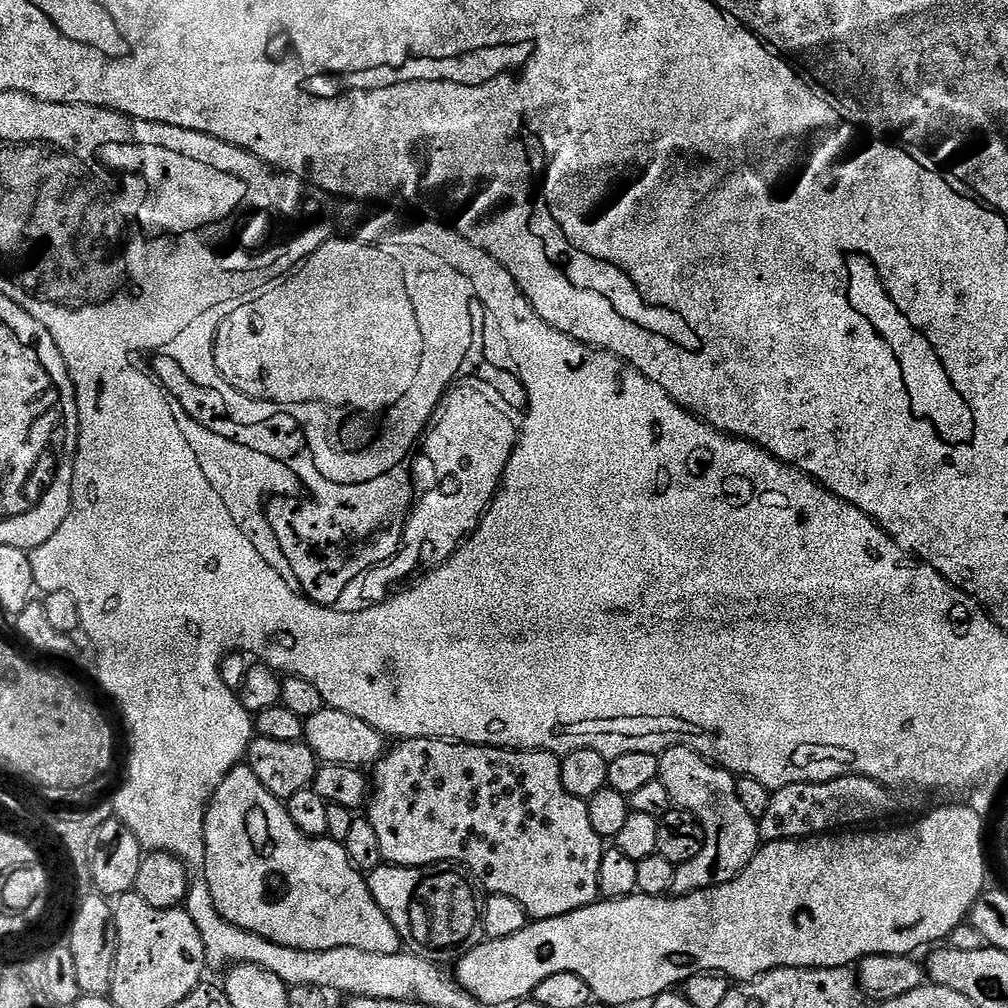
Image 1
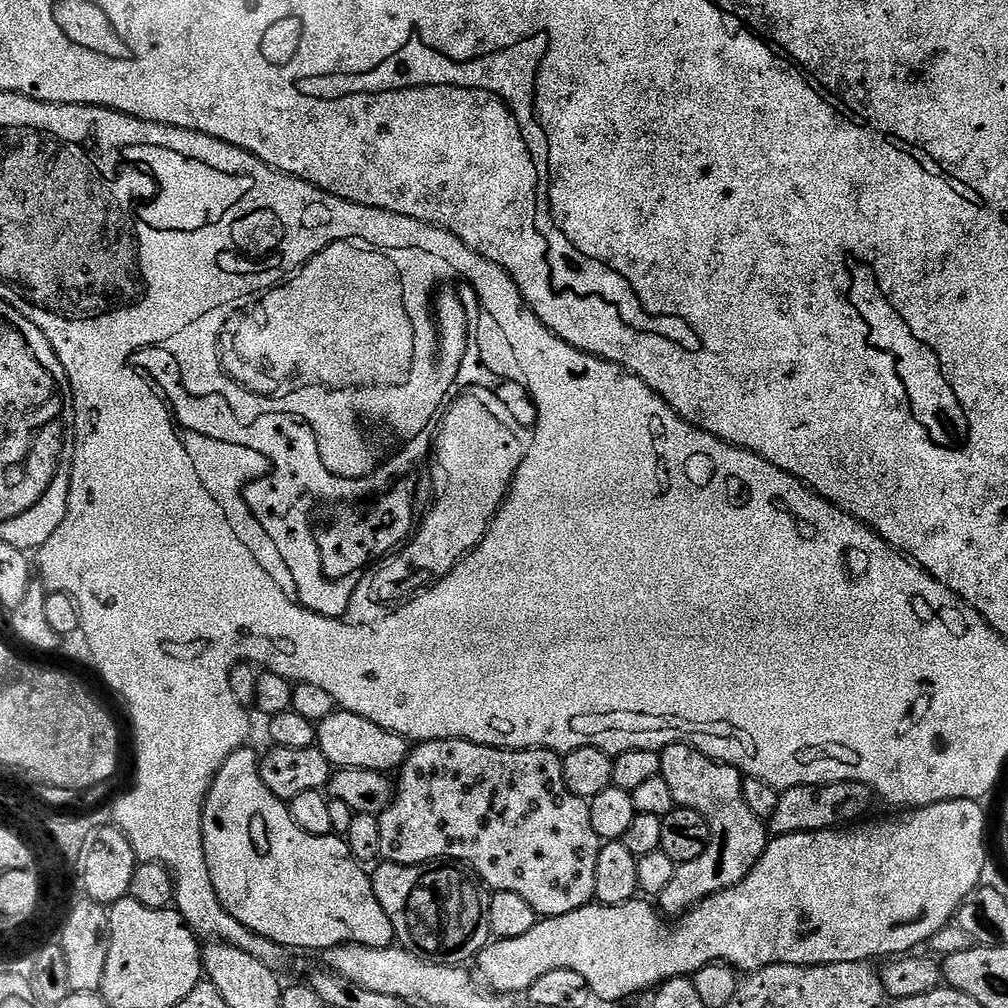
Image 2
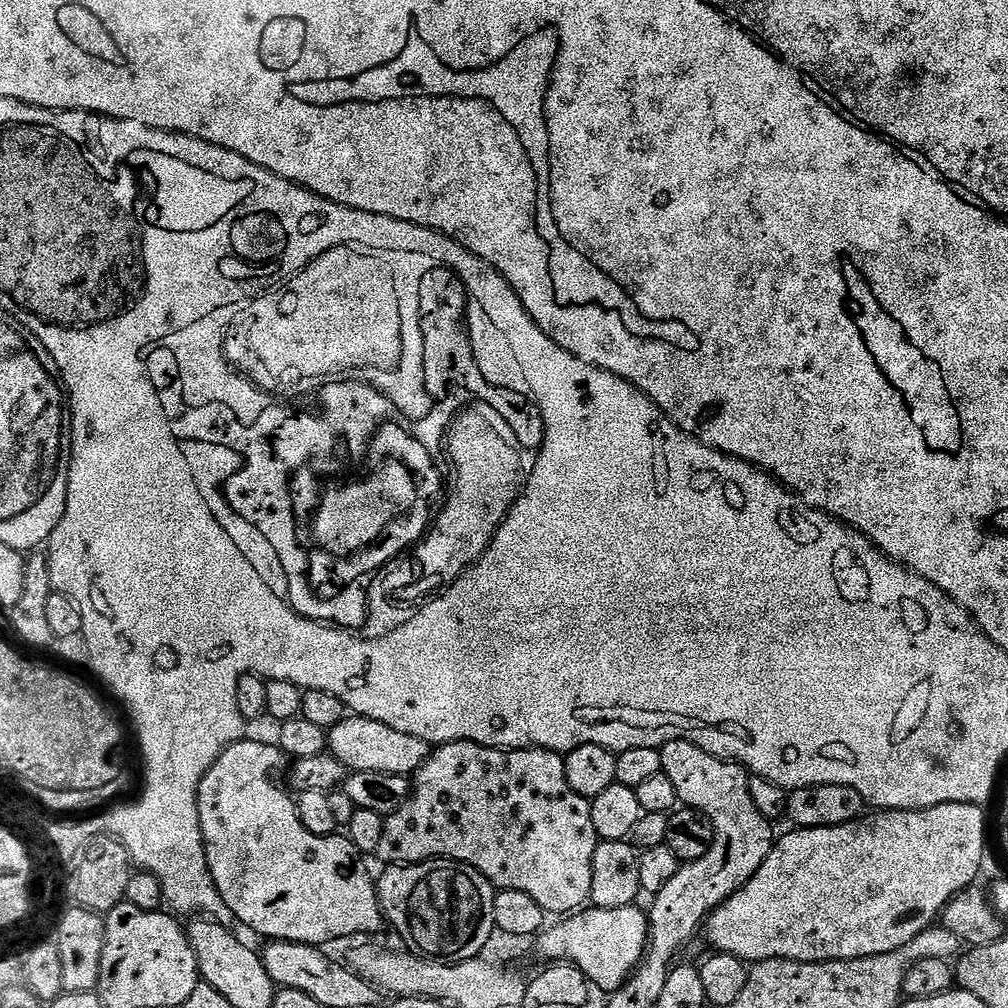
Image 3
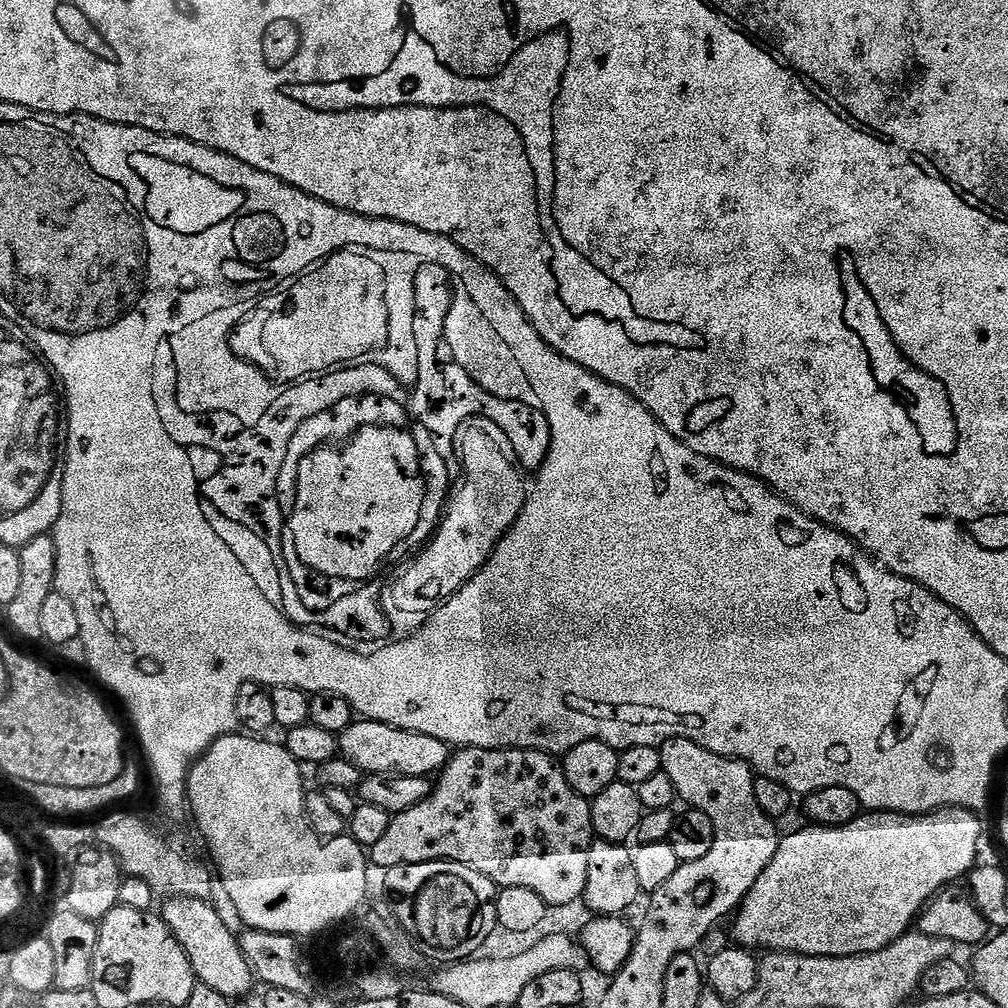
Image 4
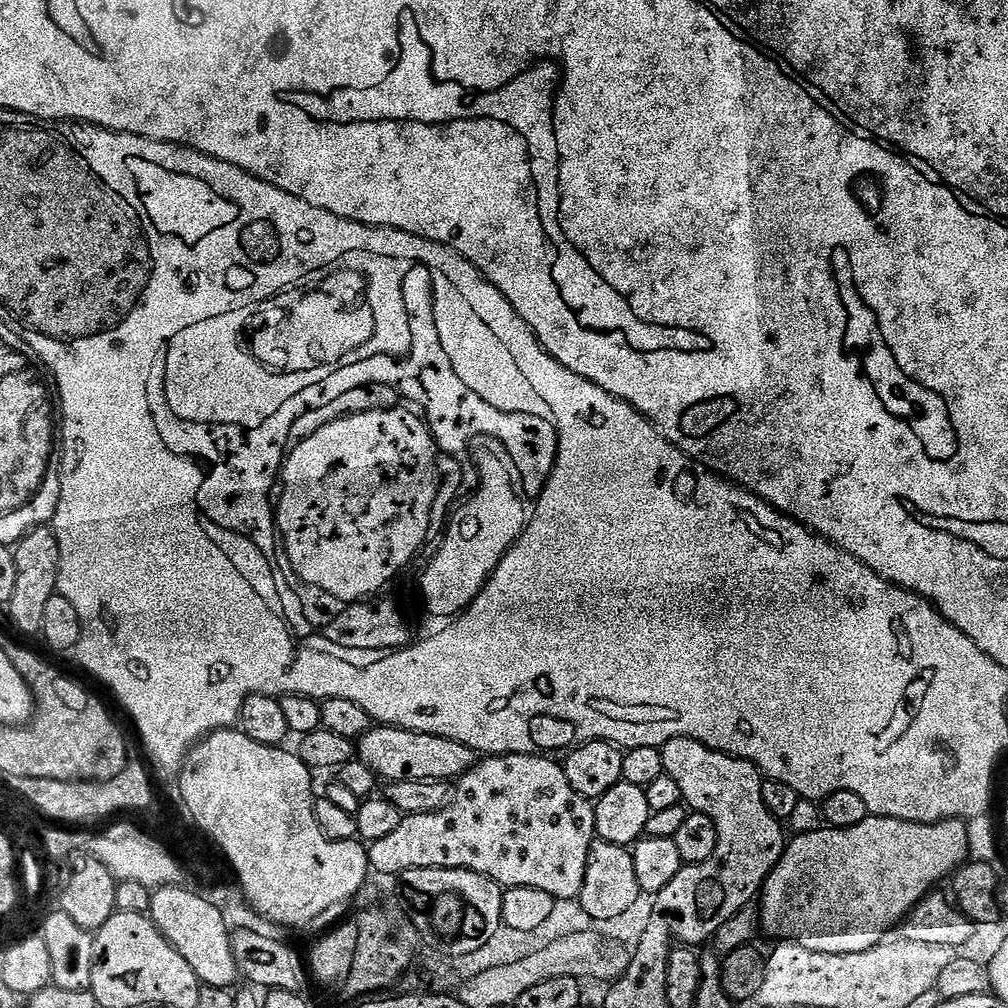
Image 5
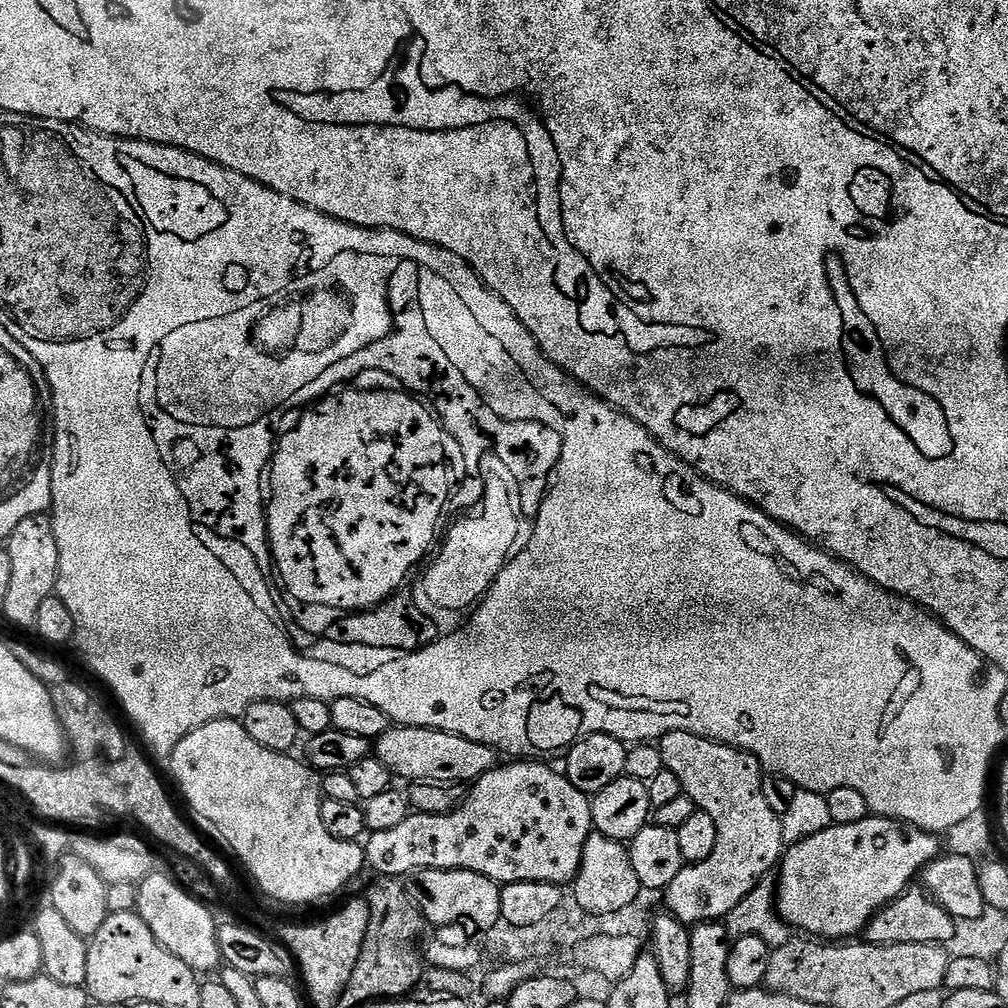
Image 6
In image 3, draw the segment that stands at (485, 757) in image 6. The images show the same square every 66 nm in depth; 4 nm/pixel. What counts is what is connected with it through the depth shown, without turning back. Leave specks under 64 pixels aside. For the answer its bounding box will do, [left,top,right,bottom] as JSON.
[327,714,430,777]

